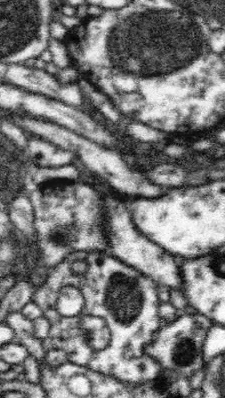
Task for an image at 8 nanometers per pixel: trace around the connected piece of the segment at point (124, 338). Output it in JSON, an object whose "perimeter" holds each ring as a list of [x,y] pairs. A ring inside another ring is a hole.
{"perimeter":[[[81,250],[67,254],[58,265],[44,266],[40,285],[34,287],[32,301],[39,305],[43,316],[50,323],[49,335],[52,338],[49,347],[63,349],[67,360],[77,365],[88,366],[100,373],[112,374],[121,381],[142,381],[156,377],[161,371],[160,361],[153,359],[147,347],[155,342],[159,330],[164,327],[158,314],[158,285],[137,269],[120,262],[99,250]],[[75,260],[85,260],[88,268],[82,277],[71,270]],[[73,286],[84,296],[84,305],[78,316],[62,316],[57,311],[57,299],[61,287]],[[84,316],[97,316],[105,319],[111,330],[111,339],[102,350],[93,350],[87,343],[86,332],[81,329]]]}

